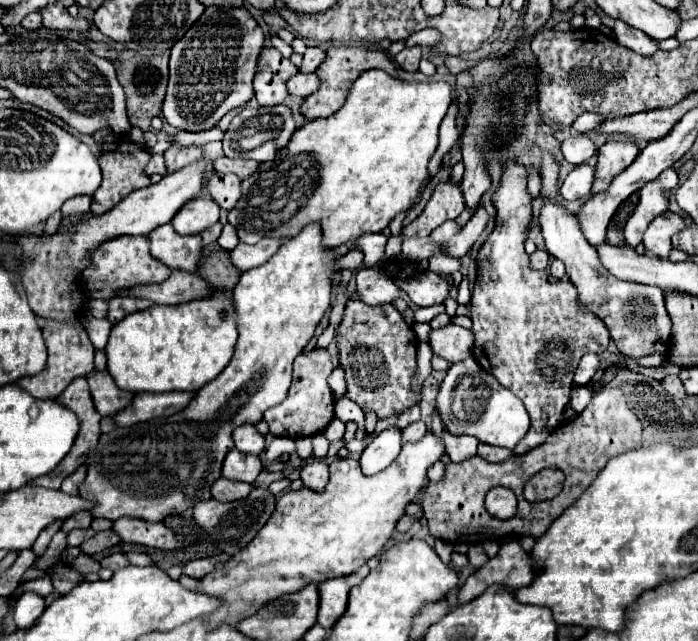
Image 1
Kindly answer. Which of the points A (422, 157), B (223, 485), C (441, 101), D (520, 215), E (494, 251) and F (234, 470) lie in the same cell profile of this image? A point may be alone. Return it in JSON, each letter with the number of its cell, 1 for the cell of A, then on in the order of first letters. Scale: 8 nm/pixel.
{"A":1,"B":2,"C":1,"D":3,"E":3,"F":4}

